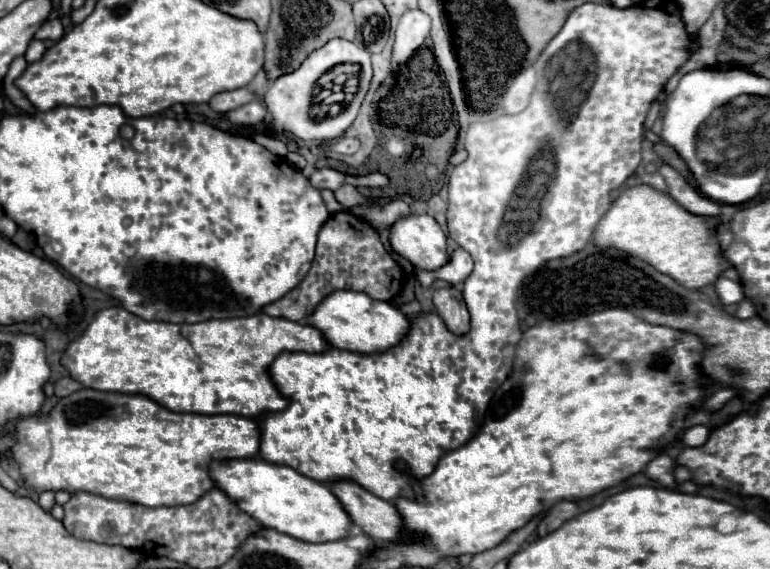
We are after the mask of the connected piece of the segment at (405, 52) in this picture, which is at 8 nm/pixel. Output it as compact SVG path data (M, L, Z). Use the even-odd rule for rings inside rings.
M415 9L415 11L407 11L395 31L395 43L393 43L393 55L391 55L391 63L393 65L401 65L405 61L411 59L411 55L423 45L423 41L427 39L431 29L431 19Z

